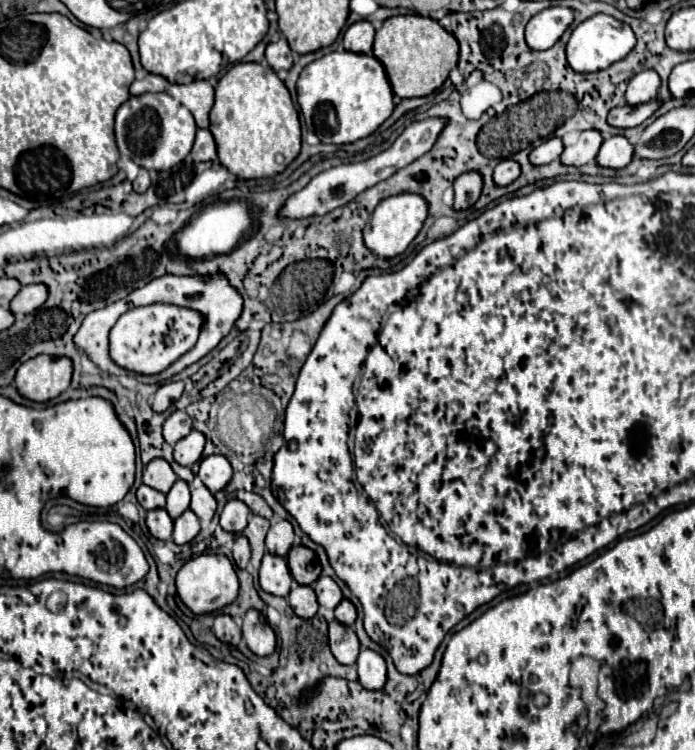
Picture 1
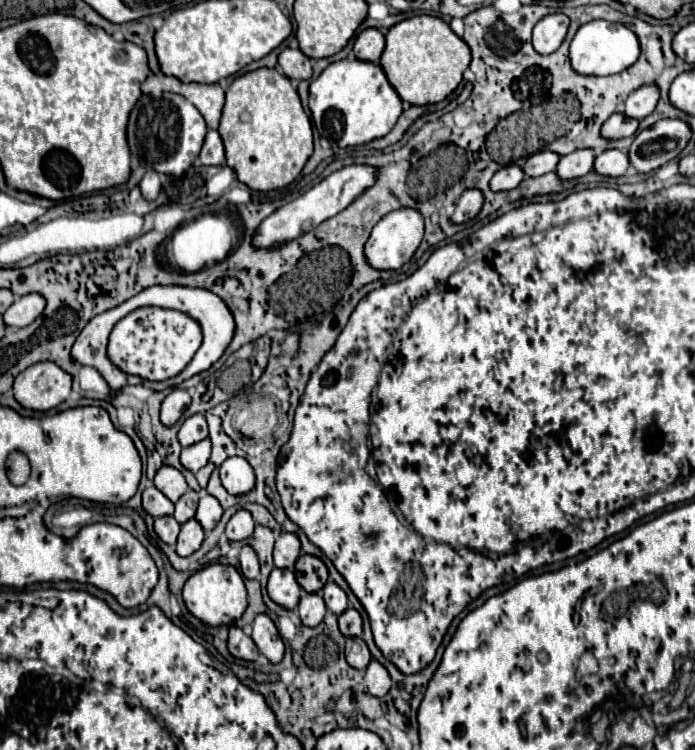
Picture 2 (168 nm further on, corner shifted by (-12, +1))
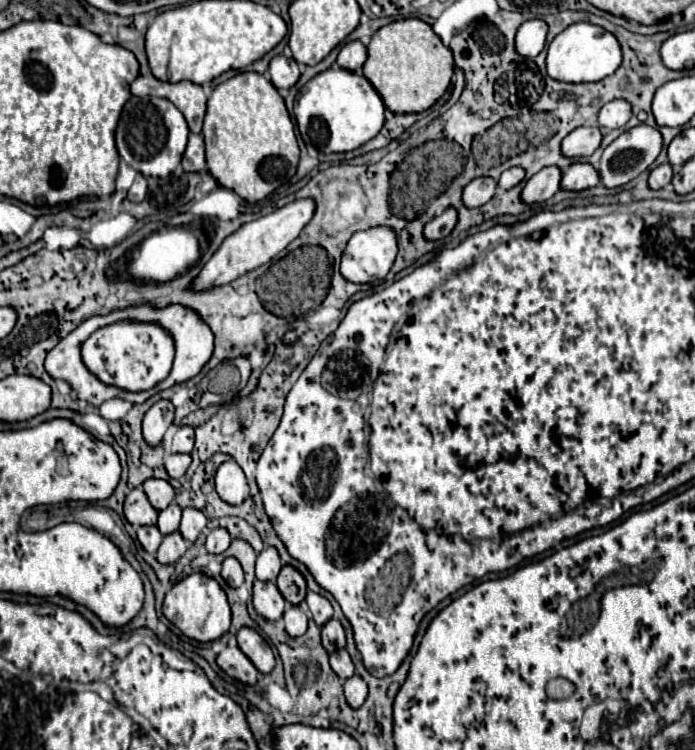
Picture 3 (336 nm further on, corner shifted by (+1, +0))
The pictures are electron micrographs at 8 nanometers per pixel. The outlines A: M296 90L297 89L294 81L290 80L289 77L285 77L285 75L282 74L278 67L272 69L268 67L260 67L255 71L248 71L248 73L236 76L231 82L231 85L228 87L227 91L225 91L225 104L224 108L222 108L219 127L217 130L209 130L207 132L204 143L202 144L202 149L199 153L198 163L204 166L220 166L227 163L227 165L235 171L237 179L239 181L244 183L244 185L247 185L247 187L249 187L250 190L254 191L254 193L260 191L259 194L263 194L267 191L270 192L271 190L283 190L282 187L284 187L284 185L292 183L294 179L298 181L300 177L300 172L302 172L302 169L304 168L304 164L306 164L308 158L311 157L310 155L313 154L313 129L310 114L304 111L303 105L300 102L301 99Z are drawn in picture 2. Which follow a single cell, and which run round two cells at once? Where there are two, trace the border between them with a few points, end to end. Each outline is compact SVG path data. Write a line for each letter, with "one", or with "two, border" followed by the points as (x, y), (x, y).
A: two, border (217, 129), (223, 144), (226, 162)

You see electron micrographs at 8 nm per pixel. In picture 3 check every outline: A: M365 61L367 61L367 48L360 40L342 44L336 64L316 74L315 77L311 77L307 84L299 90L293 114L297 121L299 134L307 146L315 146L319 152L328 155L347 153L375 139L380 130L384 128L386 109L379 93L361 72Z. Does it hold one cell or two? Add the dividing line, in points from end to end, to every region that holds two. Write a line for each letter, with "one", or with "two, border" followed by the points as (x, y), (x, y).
A: two, border (335, 64), (350, 71), (360, 72)

